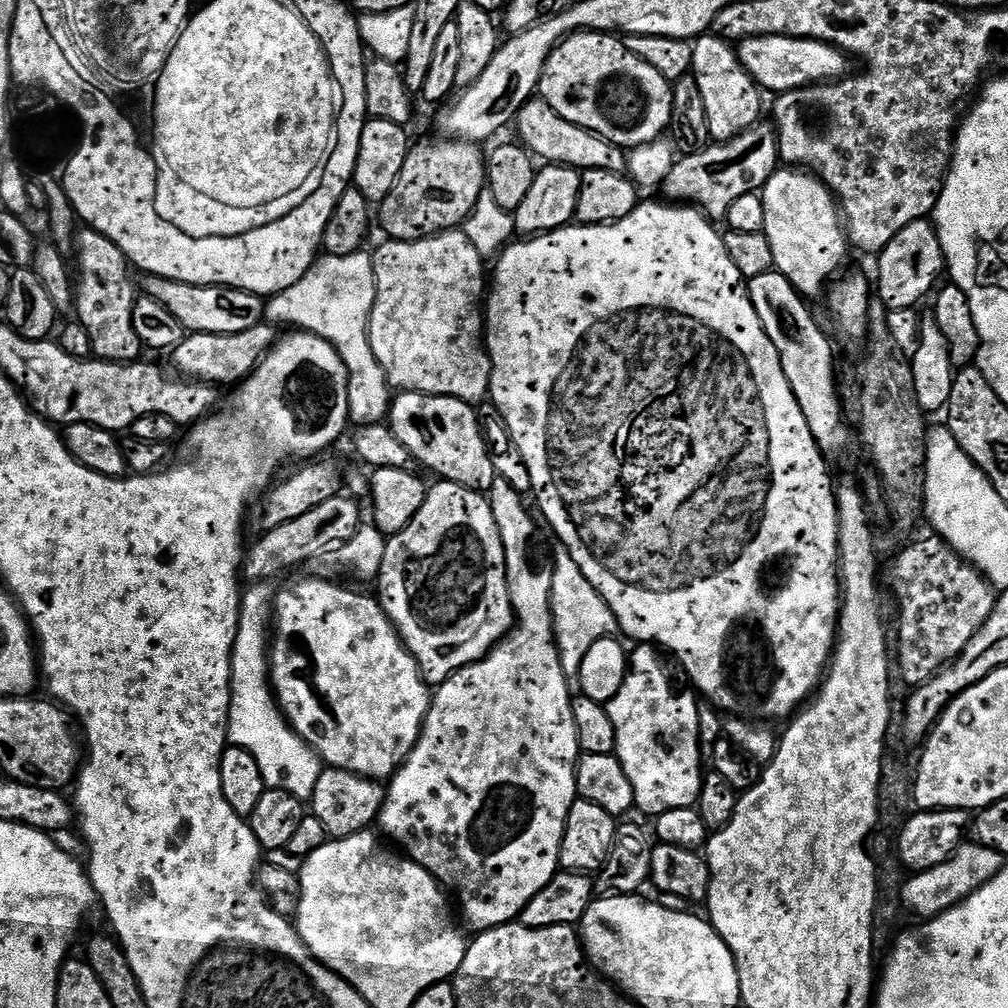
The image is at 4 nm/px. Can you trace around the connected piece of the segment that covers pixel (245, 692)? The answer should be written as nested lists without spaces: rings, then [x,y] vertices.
[[[256,582],[240,601],[238,634],[232,647],[232,701],[228,711],[228,744],[246,750],[258,762],[268,788],[294,794],[302,802],[311,801],[322,771],[315,750],[298,735],[280,711],[270,683],[270,625],[274,620],[274,592],[264,582]]]

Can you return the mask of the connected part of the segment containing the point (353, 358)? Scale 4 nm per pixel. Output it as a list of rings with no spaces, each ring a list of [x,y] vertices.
[[[368,250],[345,256],[321,255],[294,286],[276,293],[264,306],[267,323],[296,324],[292,326],[311,332],[338,350],[348,371],[348,415],[356,426],[381,423],[394,399],[386,374],[378,358],[374,358],[374,350],[370,350],[368,316],[376,297],[372,257],[373,253]]]

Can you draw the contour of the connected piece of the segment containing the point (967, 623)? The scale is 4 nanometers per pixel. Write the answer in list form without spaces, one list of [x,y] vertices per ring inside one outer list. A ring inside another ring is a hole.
[[[930,536],[929,540],[920,540],[902,549],[888,572],[892,592],[896,595],[896,608],[900,611],[902,676],[911,686],[926,683],[940,669],[957,660],[996,605],[997,593],[987,577],[961,559],[940,536]]]

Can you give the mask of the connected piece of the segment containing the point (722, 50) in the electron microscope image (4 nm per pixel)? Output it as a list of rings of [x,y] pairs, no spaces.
[[[705,34],[692,44],[692,71],[698,82],[698,91],[706,105],[706,126],[713,141],[732,140],[747,128],[752,128],[761,119],[760,96],[762,89],[752,80],[747,70],[740,65],[736,48],[715,34]]]

